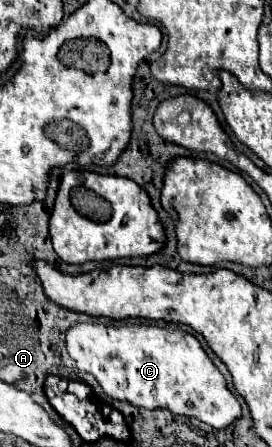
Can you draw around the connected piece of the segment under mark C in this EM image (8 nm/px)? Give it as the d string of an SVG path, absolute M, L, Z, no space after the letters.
M76 324L66 332L66 348L78 368L90 372L110 398L146 410L168 408L176 416L198 418L216 430L242 416L242 408L228 390L224 376L188 332L148 324Z

